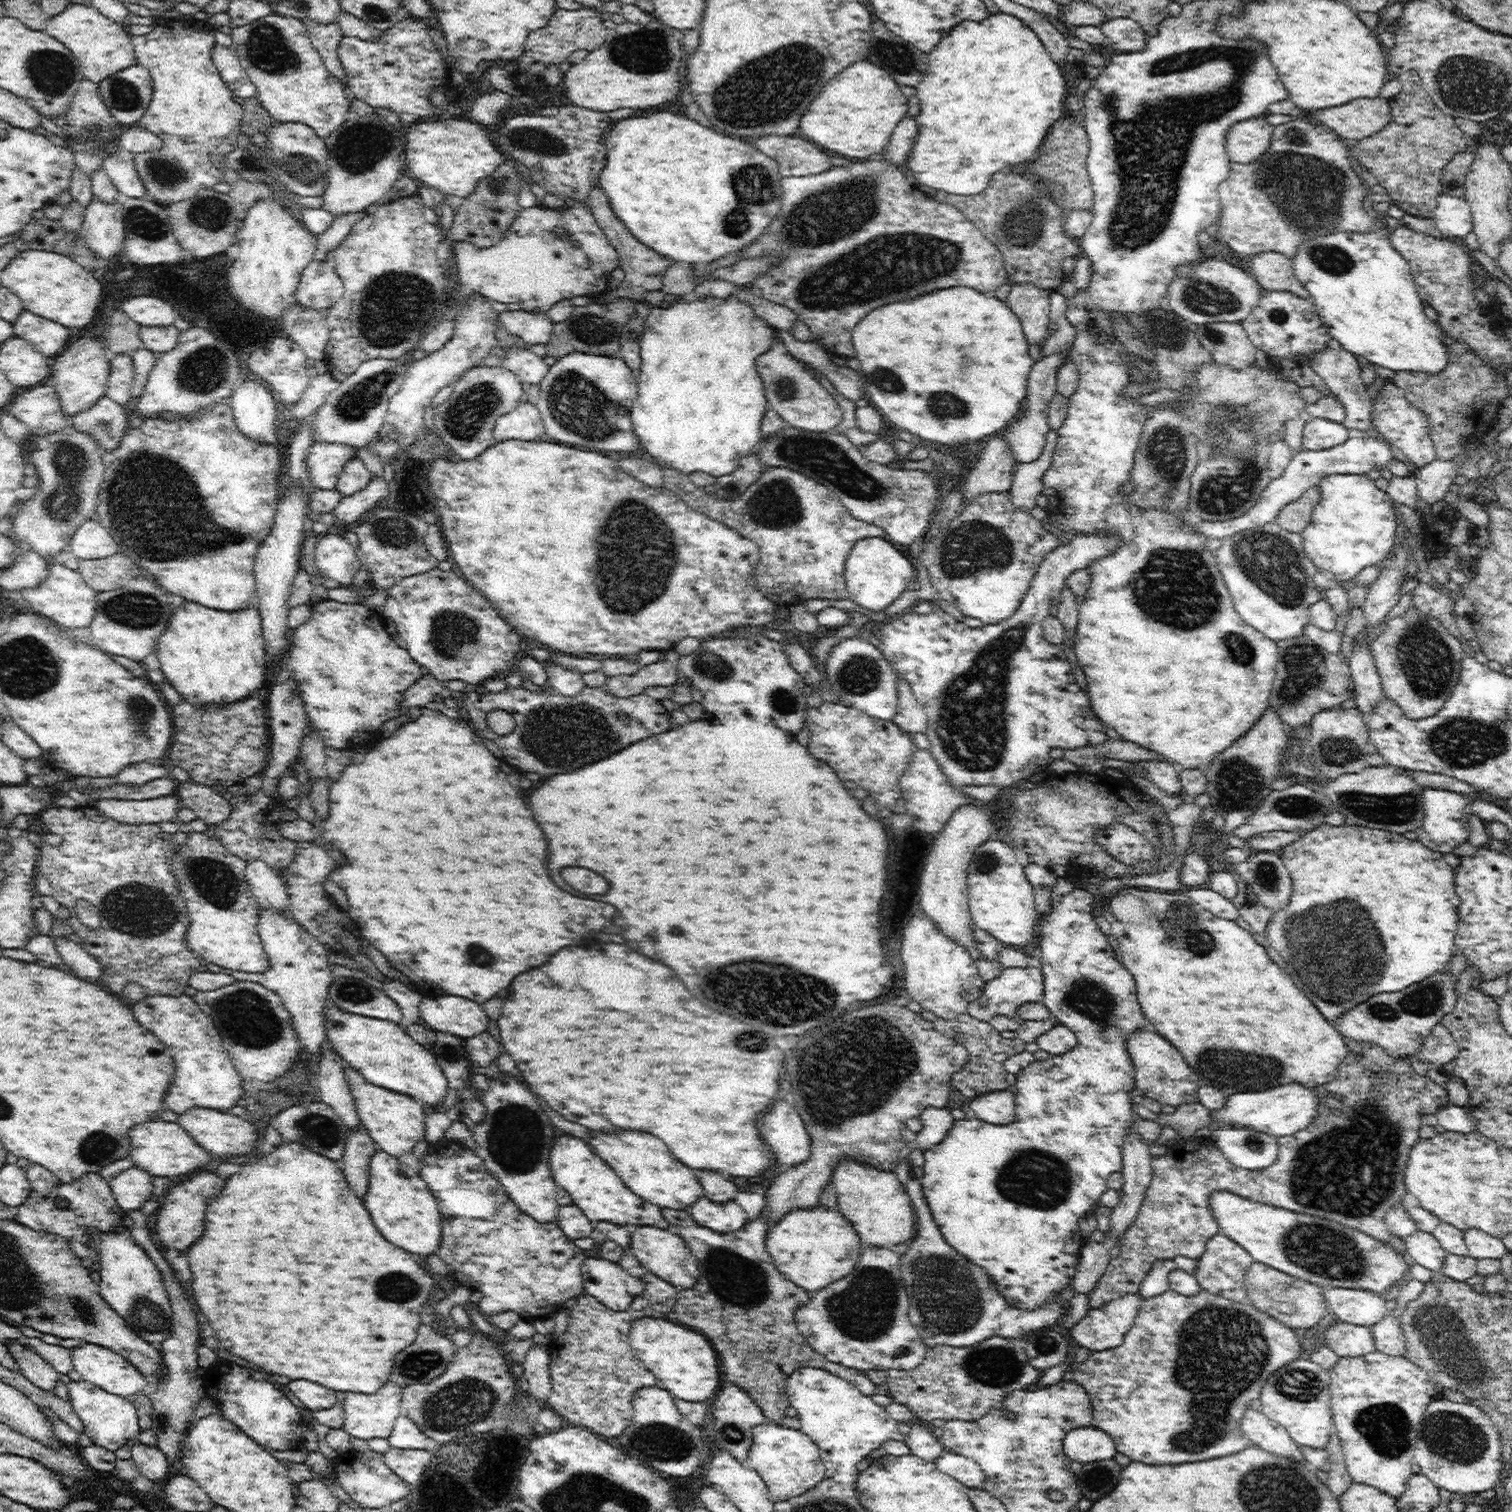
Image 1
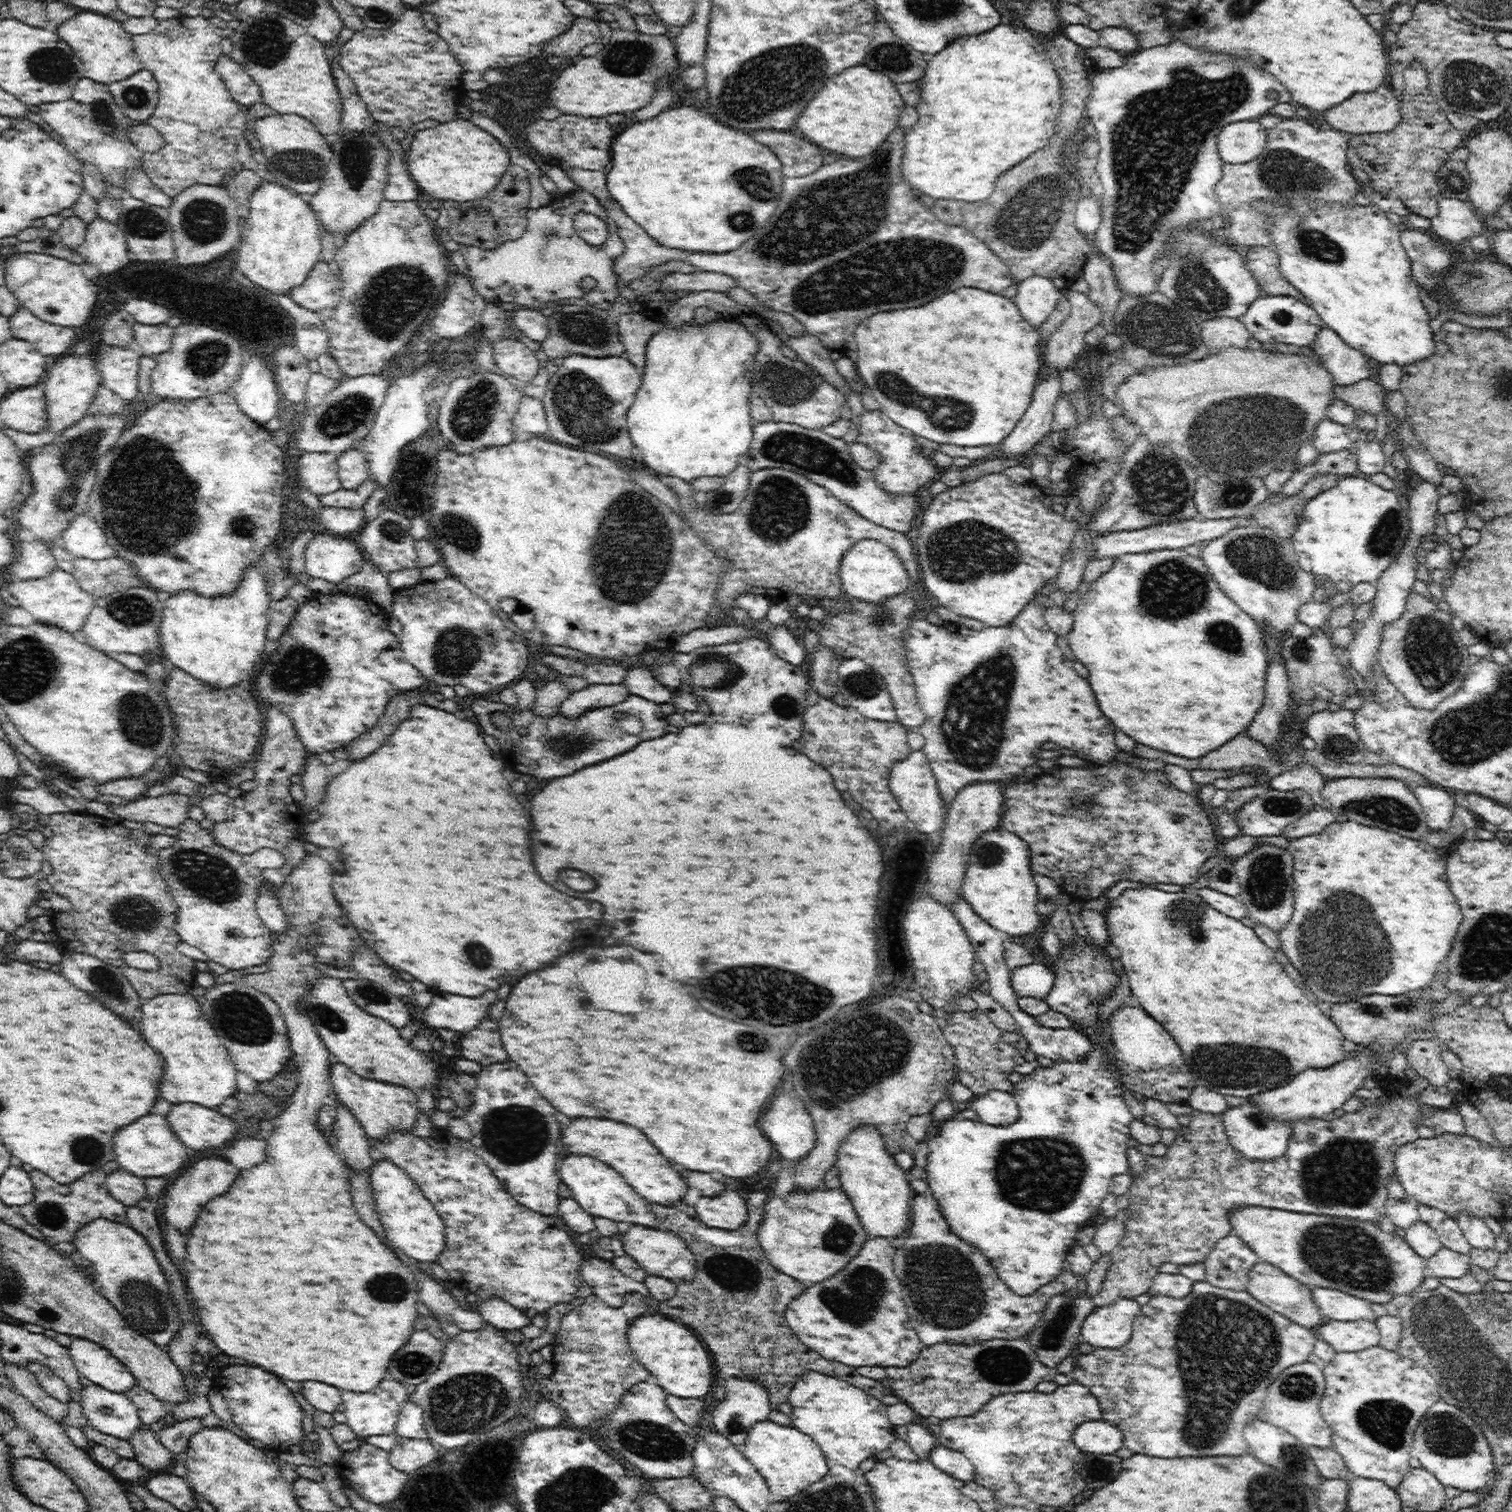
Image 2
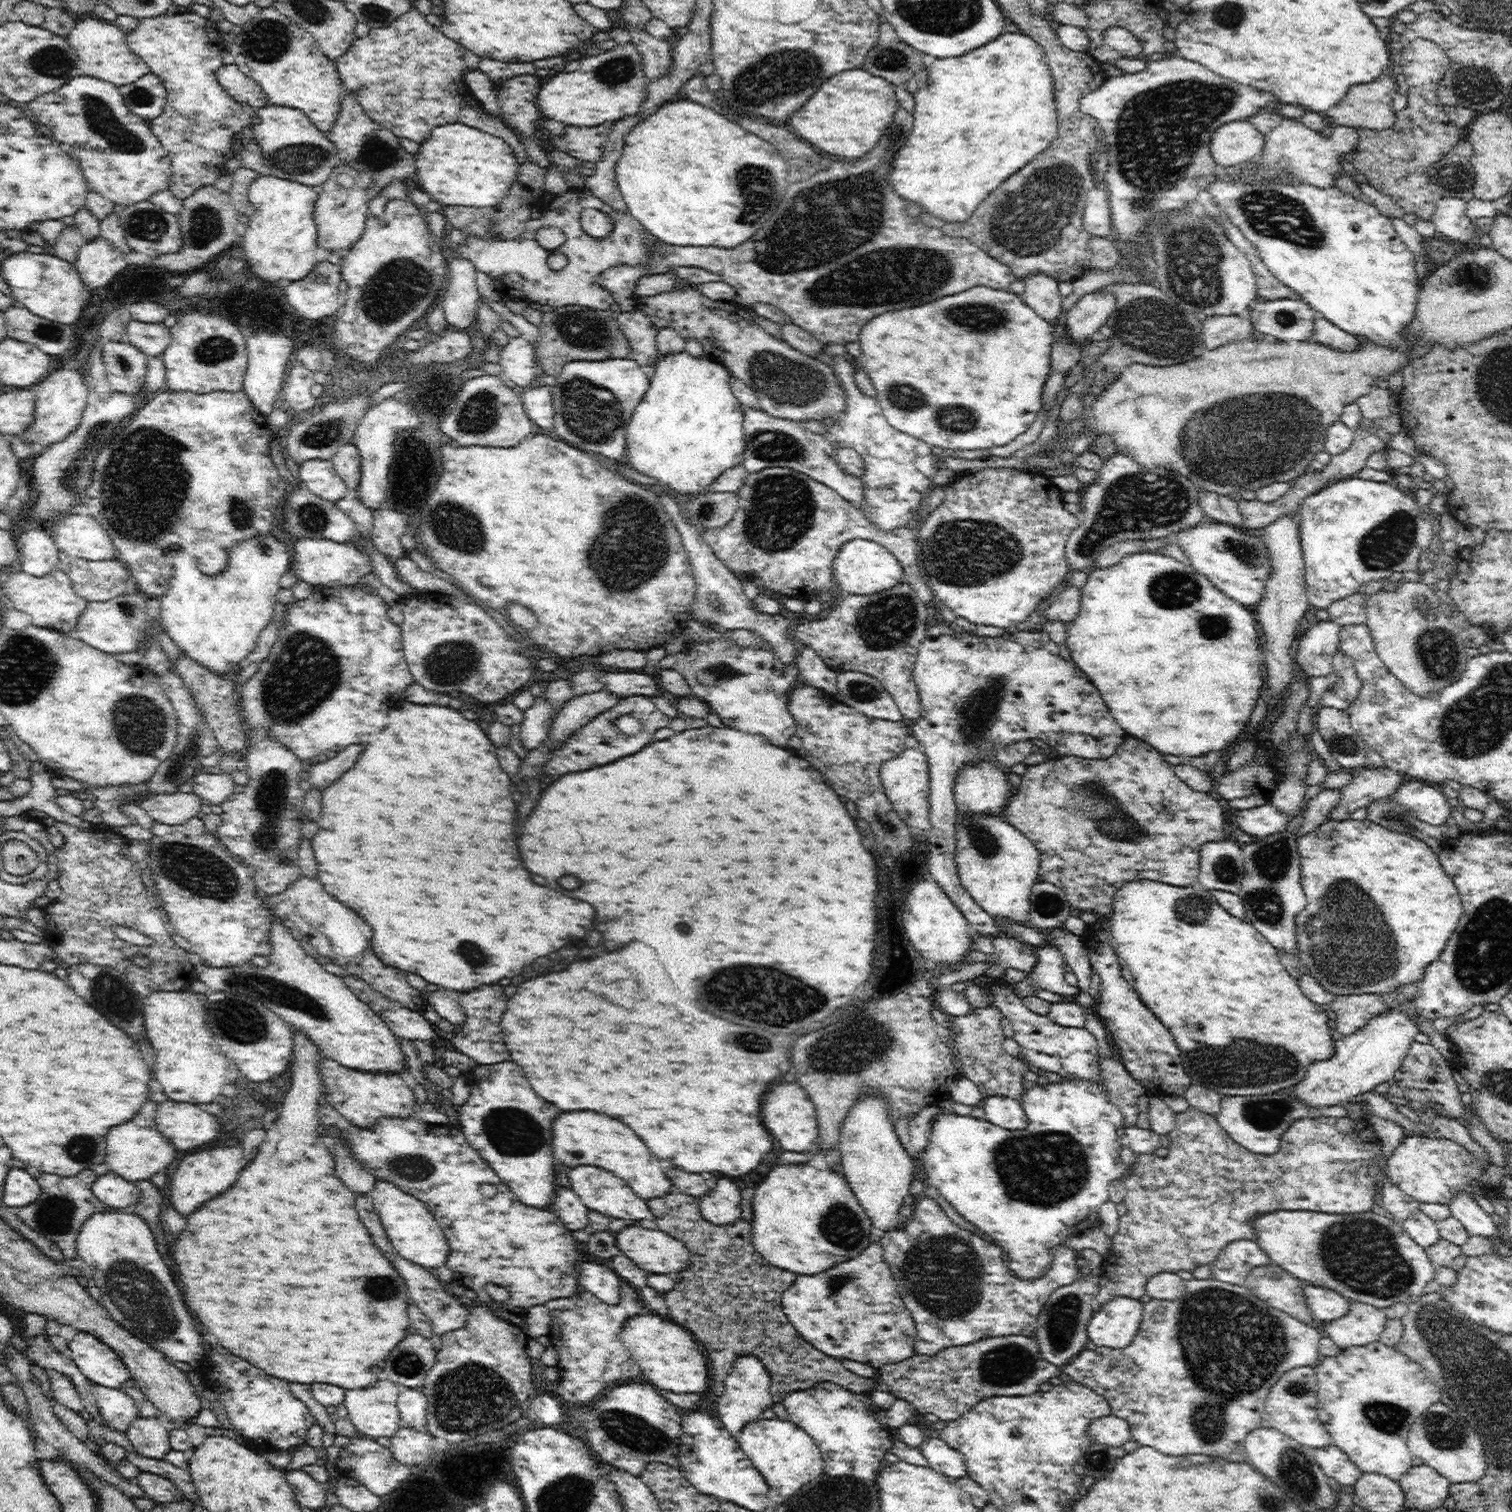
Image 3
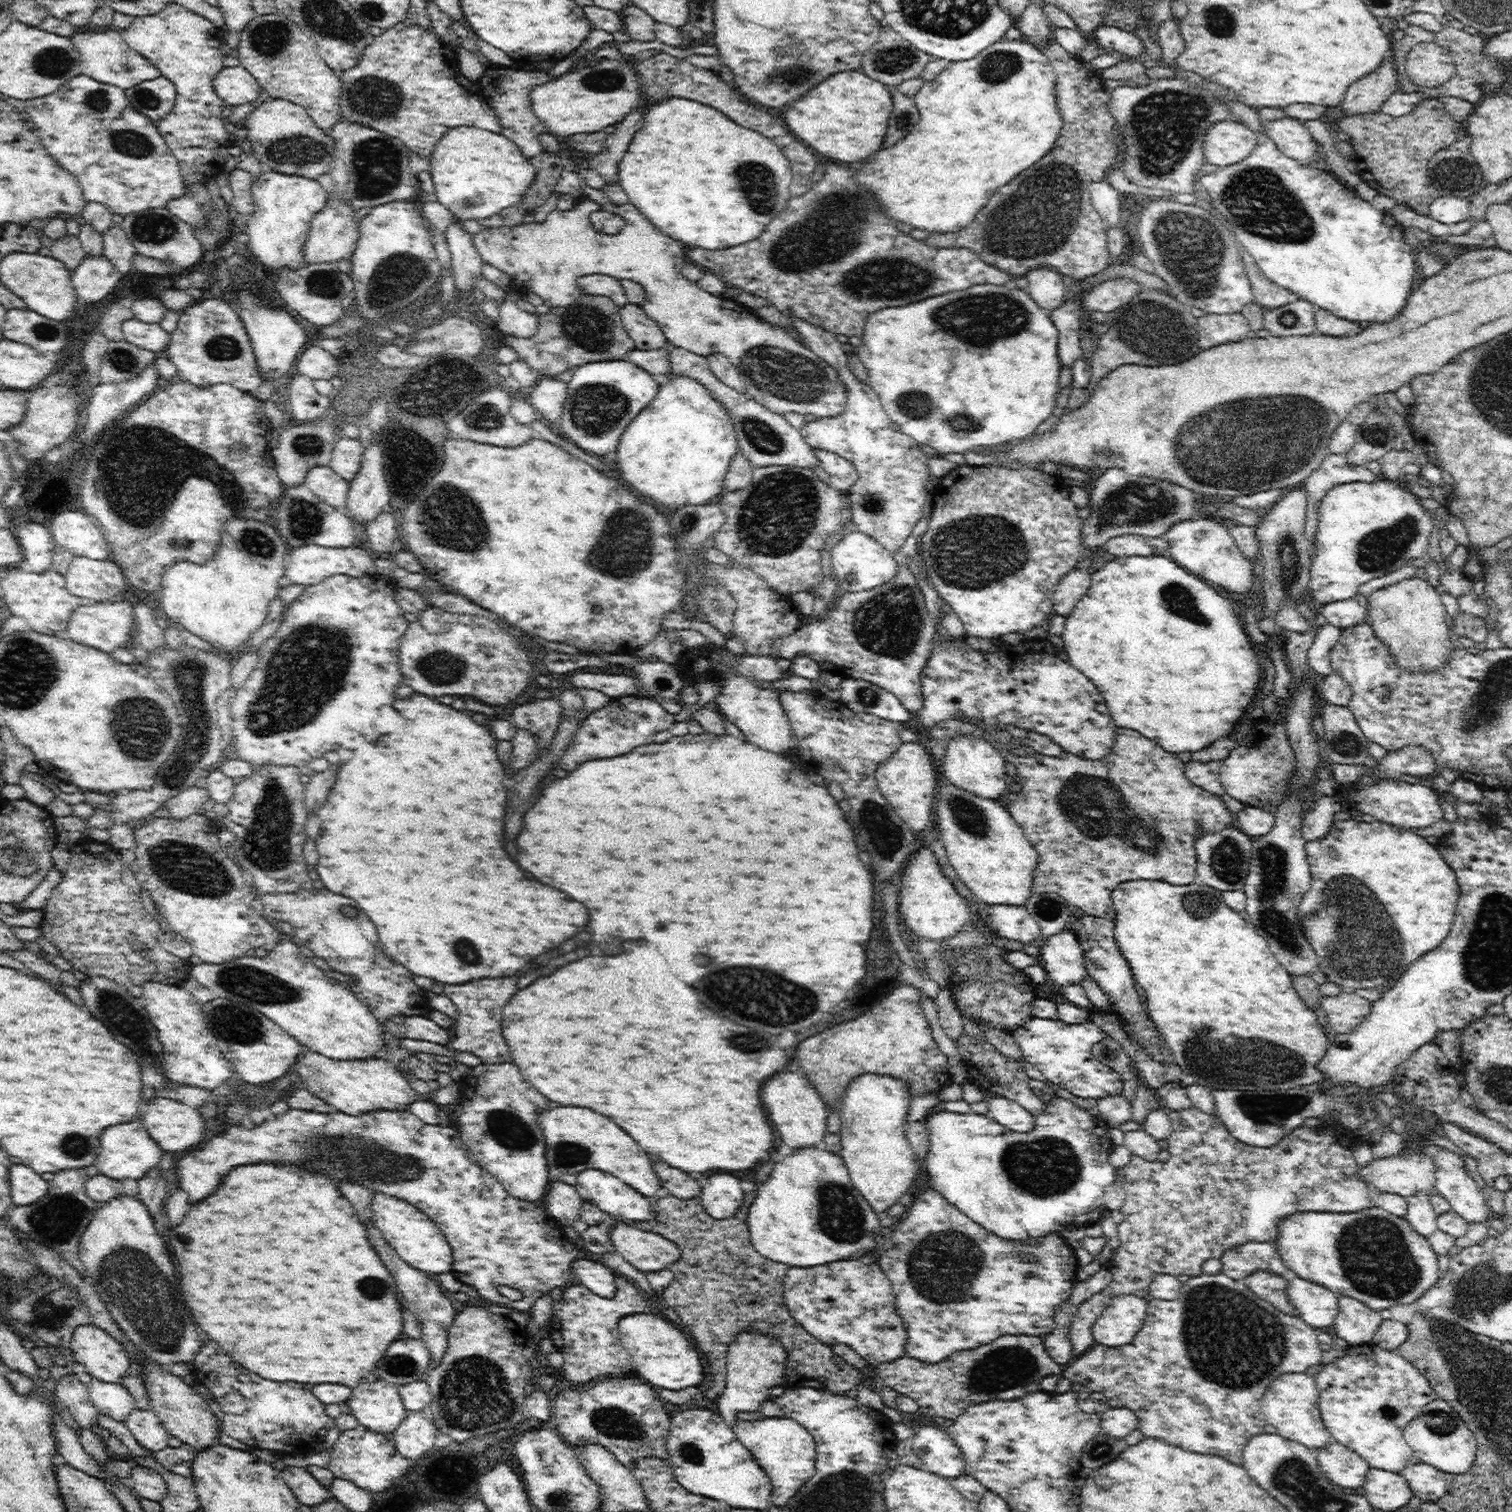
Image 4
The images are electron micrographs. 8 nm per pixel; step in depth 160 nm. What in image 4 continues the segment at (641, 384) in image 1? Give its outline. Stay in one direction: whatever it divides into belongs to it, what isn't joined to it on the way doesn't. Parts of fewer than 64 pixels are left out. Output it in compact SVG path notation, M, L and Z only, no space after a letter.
M672 374L659 379L656 398L640 410L640 414L626 427L614 456L620 474L630 484L631 490L652 498L666 508L682 508L686 504L696 506L716 501L724 492L724 478L733 456L738 452L735 428L722 403L697 380L683 374Z

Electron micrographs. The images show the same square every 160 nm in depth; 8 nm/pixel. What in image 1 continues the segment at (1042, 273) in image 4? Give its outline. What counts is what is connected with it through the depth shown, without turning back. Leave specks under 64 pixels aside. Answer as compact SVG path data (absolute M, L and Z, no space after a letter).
M1014 283L1005 301L1020 319L1028 344L1044 344L1050 331L1050 293L1034 283Z

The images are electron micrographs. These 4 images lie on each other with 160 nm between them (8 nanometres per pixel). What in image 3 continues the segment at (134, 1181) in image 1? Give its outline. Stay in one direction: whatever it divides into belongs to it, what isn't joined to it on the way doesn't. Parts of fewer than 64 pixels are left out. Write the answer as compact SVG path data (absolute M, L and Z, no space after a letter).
M111 1170L99 1176L92 1186L92 1191L96 1198L115 1210L131 1209L141 1197L141 1191L136 1182L126 1181Z

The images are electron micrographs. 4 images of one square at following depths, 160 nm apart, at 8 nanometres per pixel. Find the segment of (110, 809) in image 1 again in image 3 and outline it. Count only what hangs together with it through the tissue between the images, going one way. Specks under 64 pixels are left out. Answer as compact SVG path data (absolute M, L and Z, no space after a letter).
M194 792L144 796L139 797L136 802L154 821L172 826L184 824L196 816L202 805L201 799Z

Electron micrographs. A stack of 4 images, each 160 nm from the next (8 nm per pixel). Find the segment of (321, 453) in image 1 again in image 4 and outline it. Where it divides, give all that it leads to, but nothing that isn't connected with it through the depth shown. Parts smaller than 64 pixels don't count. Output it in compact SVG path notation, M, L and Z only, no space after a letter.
M329 464L310 468L304 483L320 500L334 508L344 510L349 482L336 474Z

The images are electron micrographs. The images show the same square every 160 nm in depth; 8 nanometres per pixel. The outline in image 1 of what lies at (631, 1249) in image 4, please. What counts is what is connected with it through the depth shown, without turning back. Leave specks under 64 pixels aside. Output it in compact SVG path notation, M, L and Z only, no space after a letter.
M638 1226L632 1232L630 1239L630 1250L637 1256L637 1259L656 1276L659 1276L665 1282L670 1282L672 1286L676 1286L676 1291L680 1294L684 1290L696 1287L698 1283L699 1266L696 1257L690 1254L686 1242L676 1234L670 1234L668 1230L658 1230L654 1226Z

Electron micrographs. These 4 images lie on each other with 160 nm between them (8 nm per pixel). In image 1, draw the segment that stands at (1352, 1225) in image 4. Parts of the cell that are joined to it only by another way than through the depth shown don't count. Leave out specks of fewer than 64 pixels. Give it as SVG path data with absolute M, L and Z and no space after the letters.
M1214 1191L1208 1198L1208 1205L1221 1233L1242 1246L1247 1253L1250 1253L1253 1261L1267 1264L1290 1276L1318 1285L1324 1291L1332 1288L1348 1288L1382 1295L1392 1286L1401 1286L1402 1278L1412 1264L1406 1254L1398 1253L1389 1242L1384 1243L1356 1228L1343 1226L1332 1220L1254 1202L1229 1191Z

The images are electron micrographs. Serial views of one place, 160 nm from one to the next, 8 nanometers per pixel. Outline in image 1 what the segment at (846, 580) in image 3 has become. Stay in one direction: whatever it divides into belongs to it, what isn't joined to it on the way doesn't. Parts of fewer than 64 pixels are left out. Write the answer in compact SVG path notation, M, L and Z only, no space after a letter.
M868 537L856 541L848 558L845 560L843 573L846 579L849 598L864 609L879 612L884 611L891 602L894 602L906 590L906 584L912 580L912 577L916 574L916 570L913 559L904 556L904 552L896 549L888 538Z

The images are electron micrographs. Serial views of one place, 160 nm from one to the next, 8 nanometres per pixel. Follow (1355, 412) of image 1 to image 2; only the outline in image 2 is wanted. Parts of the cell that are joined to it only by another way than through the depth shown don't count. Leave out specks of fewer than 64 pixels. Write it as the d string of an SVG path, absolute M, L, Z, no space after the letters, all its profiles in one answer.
M1322 328L1308 350L1314 350L1318 360L1330 370L1337 385L1348 386L1372 376L1364 353L1350 348L1330 328Z

